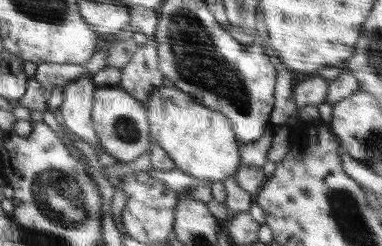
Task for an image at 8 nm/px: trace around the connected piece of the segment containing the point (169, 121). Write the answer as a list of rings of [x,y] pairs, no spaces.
[[[170,84],[152,89],[145,106],[150,135],[181,171],[200,179],[223,182],[241,168],[241,143],[236,140],[228,119],[222,113],[204,107]]]

